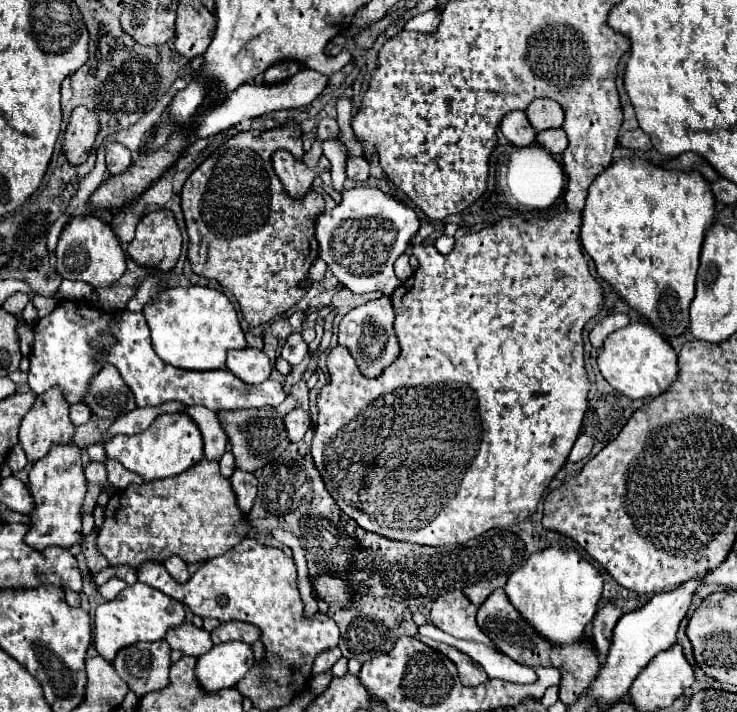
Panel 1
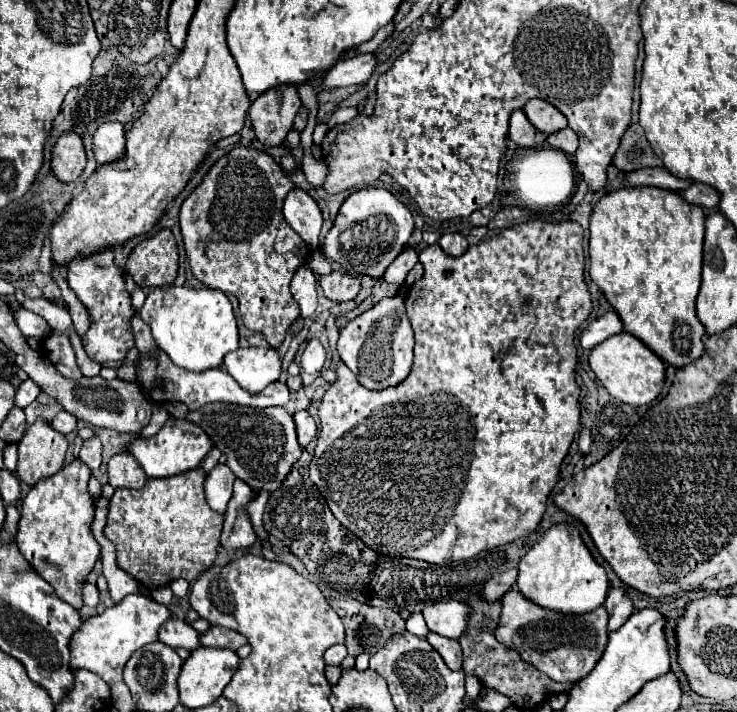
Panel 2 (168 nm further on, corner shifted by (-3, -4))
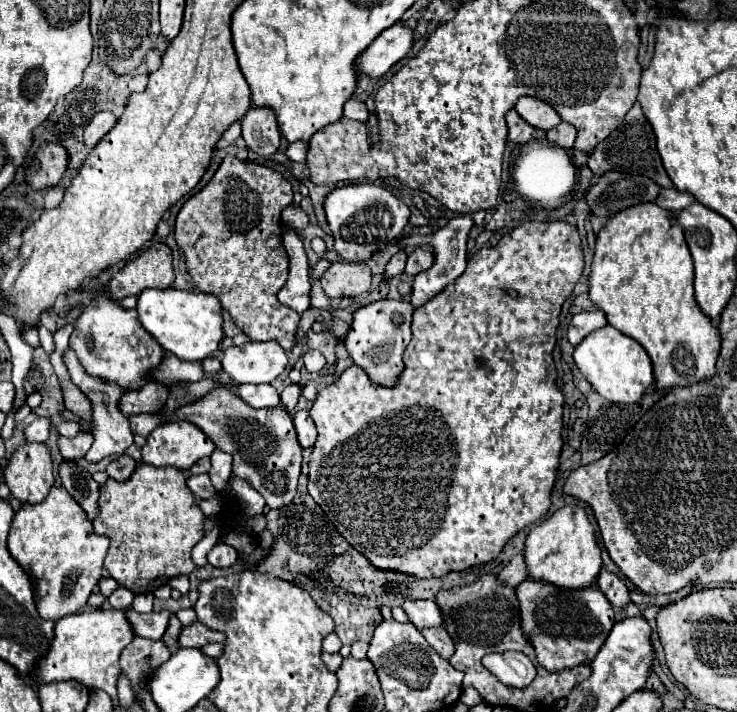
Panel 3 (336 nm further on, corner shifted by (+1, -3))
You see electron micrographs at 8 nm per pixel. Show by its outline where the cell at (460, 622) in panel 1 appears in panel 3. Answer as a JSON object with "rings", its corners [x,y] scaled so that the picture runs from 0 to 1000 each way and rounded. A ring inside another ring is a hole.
{"rings":[[[551,843],[551,846],[545,848],[545,854],[551,857],[556,874],[559,874],[567,885],[592,882],[592,879],[600,879],[600,876],[602,876],[600,857],[594,854],[592,843]]]}

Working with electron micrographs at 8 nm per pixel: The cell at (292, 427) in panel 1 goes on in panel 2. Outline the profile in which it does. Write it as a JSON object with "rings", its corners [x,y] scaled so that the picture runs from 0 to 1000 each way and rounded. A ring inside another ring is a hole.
{"rings":[[[418,577],[399,580],[399,591],[402,591],[407,628],[415,628],[426,617],[426,611],[429,611],[429,594],[426,594],[426,588],[423,588],[423,583]]]}

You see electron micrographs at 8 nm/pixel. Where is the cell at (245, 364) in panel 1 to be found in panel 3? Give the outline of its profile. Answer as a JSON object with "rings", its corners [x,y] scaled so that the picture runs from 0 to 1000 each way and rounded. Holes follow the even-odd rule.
{"rings":[[[334,480],[301,494],[301,520],[320,539],[366,539],[388,511],[388,494],[374,480]]]}

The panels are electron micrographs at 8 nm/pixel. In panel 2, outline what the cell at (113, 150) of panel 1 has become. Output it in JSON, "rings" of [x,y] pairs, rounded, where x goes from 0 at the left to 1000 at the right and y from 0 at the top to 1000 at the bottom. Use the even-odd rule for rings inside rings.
{"rings":[[[160,170],[138,173],[125,190],[125,212],[133,229],[149,229],[168,218],[168,176]]]}

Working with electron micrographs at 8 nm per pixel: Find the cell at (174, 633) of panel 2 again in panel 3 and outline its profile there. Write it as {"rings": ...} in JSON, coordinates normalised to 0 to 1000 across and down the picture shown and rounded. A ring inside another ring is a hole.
{"rings":[[[174,857],[174,871],[179,874],[185,893],[195,893],[204,899],[217,899],[223,893],[231,865],[233,865],[231,857],[201,860],[201,862],[187,862],[185,857]]]}

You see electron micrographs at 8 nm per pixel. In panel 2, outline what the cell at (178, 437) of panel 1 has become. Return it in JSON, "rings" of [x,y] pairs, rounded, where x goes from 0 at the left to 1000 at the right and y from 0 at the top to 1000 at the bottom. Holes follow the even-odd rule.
{"rings":[[[228,588],[209,614],[204,617],[187,614],[174,628],[174,633],[190,647],[201,670],[233,670],[233,667],[266,659],[285,631],[288,631],[288,619],[282,617],[282,611],[277,611],[271,600],[266,600],[252,588]]]}

